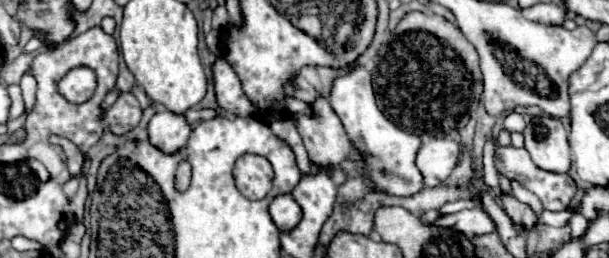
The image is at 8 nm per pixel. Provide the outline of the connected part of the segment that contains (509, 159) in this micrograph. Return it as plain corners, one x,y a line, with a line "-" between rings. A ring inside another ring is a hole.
496,146
496,158
498,158
498,174
506,176
508,180
520,182
526,190
534,192
538,200
542,202
544,210
564,210
570,206
572,198
576,196
578,188
576,182
572,180
570,174
556,174
556,172
546,172
538,168
532,158
528,156
526,148
514,148
514,146

